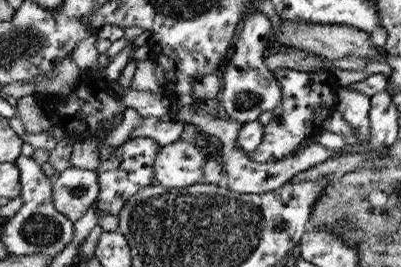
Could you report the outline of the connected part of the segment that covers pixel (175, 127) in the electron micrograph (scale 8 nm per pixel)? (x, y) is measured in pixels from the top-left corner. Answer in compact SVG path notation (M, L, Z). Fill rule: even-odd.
M171 113L157 116L142 117L137 128L129 133L129 140L135 137L149 137L159 146L176 141L180 136L185 122L176 119Z

